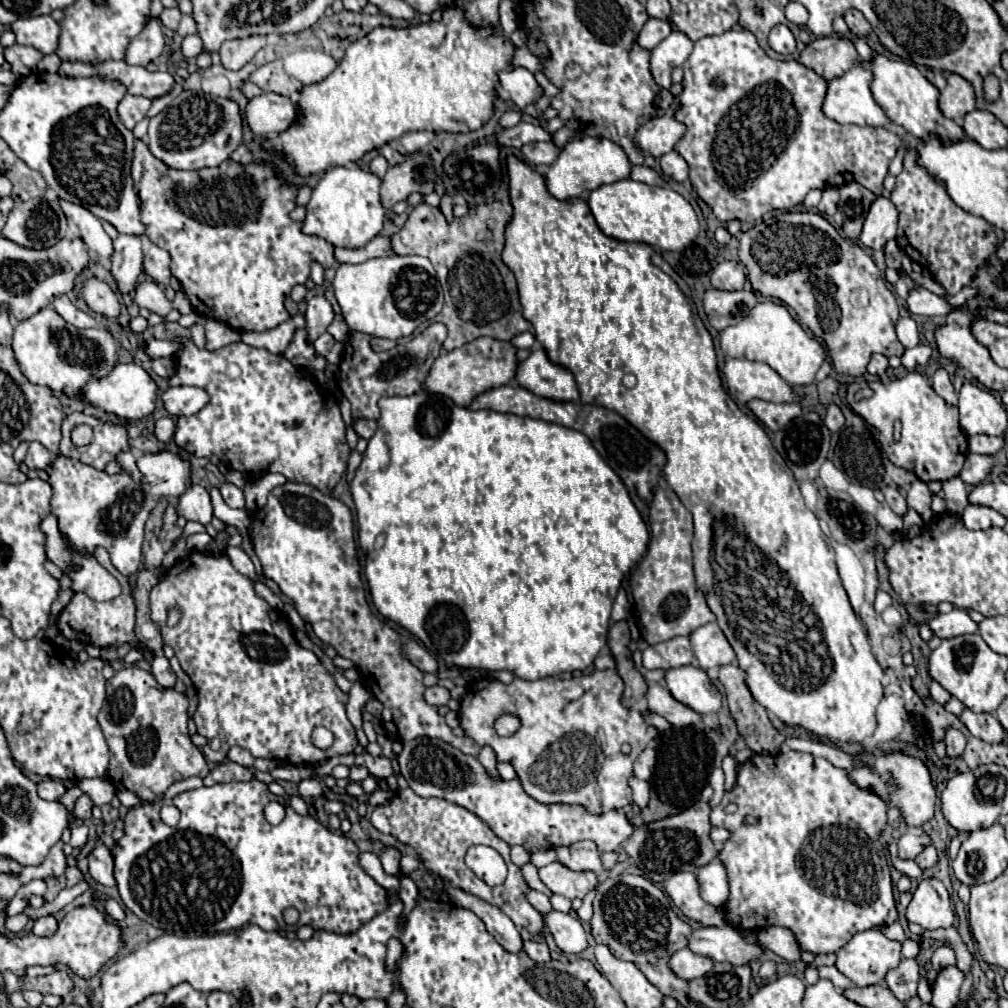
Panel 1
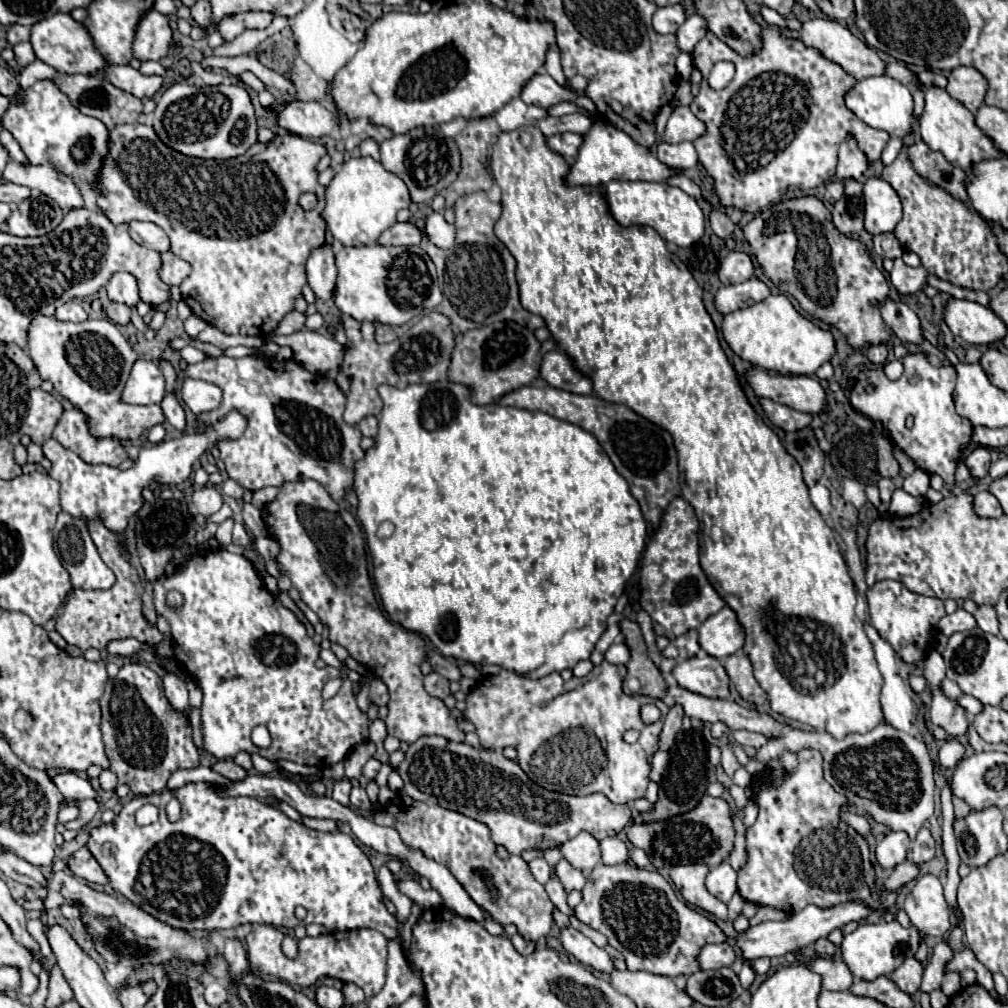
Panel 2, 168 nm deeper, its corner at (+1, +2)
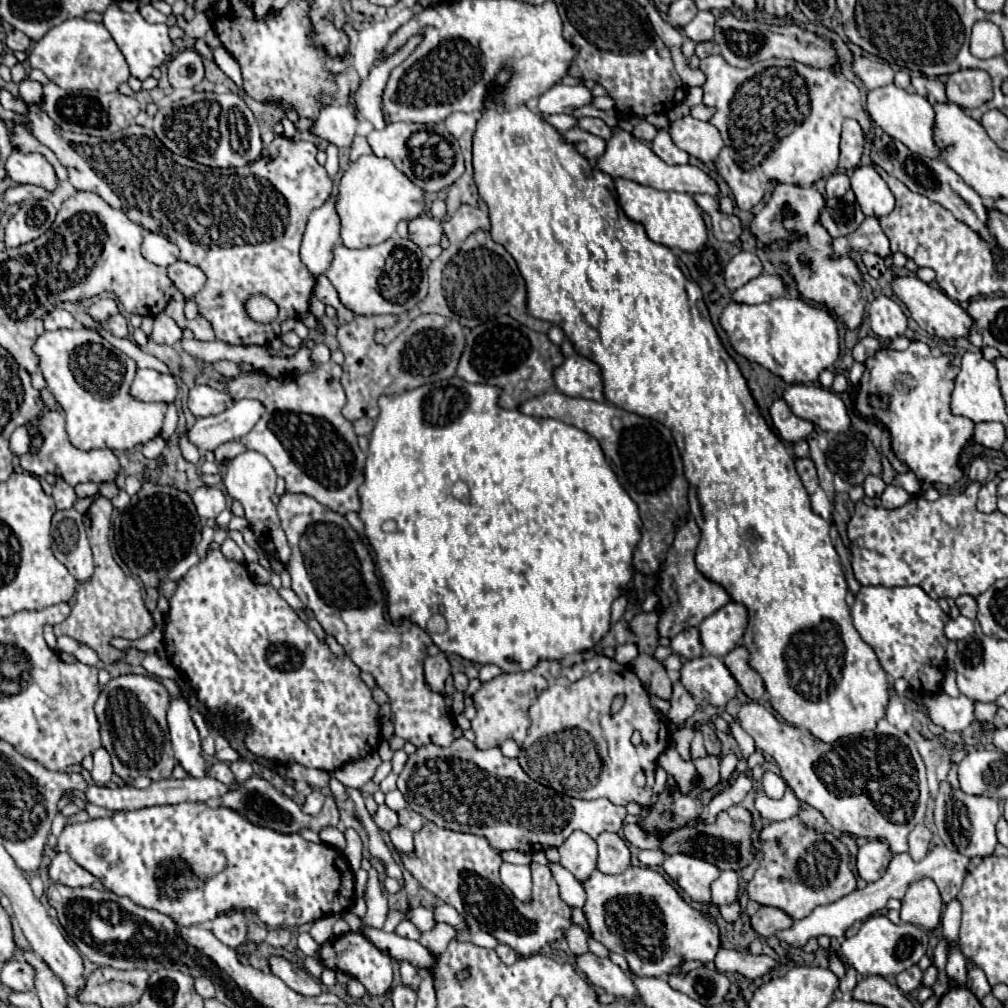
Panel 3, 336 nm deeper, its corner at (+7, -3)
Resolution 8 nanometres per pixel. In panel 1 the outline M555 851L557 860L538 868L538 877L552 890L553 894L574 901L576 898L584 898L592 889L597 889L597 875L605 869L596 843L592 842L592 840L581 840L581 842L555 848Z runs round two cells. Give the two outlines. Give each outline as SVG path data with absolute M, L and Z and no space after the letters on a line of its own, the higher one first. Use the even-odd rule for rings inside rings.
M581 840L568 846L555 848L558 861L566 868L575 871L590 871L599 875L604 871L601 853L598 852L596 843L592 840Z
M558 859L538 868L538 877L553 894L564 896L570 901L584 898L592 889L597 889L598 885L595 872L570 870Z

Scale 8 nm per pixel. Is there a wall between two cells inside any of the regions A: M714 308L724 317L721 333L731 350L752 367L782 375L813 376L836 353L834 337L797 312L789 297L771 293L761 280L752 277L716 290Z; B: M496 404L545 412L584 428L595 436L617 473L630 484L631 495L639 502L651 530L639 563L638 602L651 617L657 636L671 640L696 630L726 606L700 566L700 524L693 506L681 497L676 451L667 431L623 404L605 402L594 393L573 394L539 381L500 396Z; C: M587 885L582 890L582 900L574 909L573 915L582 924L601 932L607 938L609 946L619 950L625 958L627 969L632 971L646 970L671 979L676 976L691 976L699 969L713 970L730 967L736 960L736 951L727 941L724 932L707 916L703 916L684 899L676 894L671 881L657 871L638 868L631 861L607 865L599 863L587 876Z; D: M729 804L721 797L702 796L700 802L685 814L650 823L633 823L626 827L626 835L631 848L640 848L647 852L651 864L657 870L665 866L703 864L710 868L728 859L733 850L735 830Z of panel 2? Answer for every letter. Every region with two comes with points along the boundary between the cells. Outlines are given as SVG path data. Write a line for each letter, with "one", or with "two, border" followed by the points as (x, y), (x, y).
A: two, border (770, 292), (759, 301), (728, 313), (724, 317)
B: two, border (680, 497), (676, 495), (670, 501), (660, 514), (658, 525), (651, 532)
C: two, border (726, 941), (706, 944), (698, 951), (695, 956), (695, 962), (700, 968)
D: one

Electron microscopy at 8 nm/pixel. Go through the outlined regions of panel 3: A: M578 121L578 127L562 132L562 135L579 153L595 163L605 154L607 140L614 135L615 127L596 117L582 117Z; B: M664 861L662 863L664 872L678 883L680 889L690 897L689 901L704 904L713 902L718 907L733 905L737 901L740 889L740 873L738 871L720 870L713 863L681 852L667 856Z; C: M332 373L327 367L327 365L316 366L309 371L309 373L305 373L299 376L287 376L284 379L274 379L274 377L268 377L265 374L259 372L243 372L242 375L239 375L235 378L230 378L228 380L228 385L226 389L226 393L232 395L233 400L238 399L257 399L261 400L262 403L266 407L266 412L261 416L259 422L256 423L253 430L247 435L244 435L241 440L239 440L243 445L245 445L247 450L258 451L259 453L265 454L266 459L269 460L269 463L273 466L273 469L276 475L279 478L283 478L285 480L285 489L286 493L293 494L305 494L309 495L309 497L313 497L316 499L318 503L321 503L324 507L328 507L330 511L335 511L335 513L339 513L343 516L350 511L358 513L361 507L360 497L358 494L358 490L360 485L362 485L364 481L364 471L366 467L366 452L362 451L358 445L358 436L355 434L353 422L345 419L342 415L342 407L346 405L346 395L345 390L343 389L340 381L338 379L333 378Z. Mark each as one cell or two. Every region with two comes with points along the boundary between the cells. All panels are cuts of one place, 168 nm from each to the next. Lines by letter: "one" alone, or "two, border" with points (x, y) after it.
A: two, border (578, 127), (592, 132), (606, 140)
B: two, border (721, 870), (710, 883), (709, 888), (712, 901)
C: one

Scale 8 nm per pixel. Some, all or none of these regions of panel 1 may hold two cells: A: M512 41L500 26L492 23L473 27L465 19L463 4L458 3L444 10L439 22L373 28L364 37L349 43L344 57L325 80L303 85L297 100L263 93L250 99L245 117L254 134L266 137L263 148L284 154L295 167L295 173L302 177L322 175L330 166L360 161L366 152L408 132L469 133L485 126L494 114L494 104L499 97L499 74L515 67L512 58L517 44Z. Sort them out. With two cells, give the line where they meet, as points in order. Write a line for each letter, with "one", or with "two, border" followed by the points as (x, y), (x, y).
A: two, border (296, 100), (299, 116), (284, 131), (266, 138)

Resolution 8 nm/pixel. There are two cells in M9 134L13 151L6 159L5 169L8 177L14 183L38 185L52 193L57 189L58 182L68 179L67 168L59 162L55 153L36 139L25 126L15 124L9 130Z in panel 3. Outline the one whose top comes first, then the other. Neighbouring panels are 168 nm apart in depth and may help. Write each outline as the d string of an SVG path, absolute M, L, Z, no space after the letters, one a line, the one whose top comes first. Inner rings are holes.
M15 124L11 130L9 130L10 141L13 147L20 147L26 152L37 152L44 155L45 159L49 161L49 164L53 167L55 174L57 174L58 182L68 179L68 171L62 163L59 162L55 153L46 147L36 139L32 132L25 128L25 126Z
M13 147L12 150L6 159L5 169L14 183L38 185L48 192L55 192L58 177L44 155L26 152L20 147Z

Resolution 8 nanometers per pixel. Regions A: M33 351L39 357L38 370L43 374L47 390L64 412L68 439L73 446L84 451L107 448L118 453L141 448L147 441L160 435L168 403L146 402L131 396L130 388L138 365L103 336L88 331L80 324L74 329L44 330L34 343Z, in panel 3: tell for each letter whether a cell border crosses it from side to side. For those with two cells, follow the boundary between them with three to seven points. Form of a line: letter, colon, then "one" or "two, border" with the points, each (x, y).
A: one

